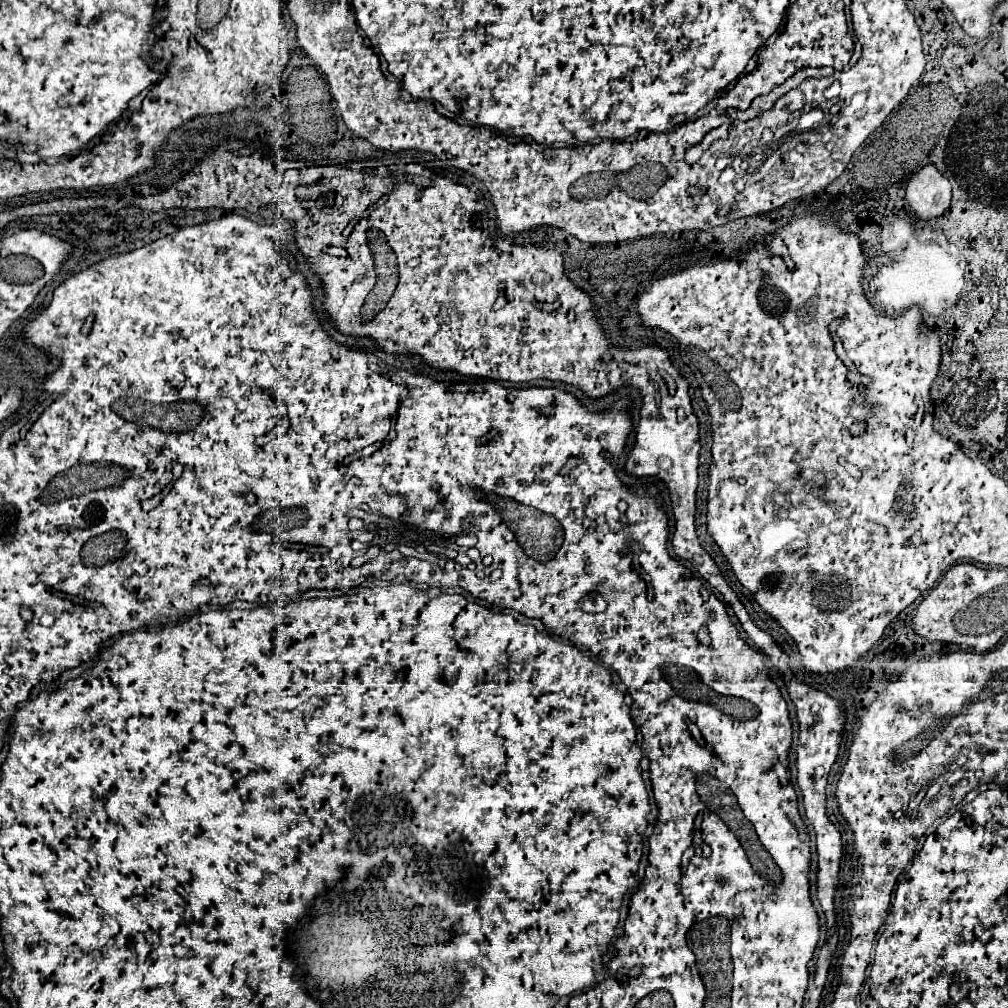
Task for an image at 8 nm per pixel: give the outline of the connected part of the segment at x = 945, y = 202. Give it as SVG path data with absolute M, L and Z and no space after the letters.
M926 165L906 185L906 199L918 219L932 219L950 207L950 181L934 167Z

